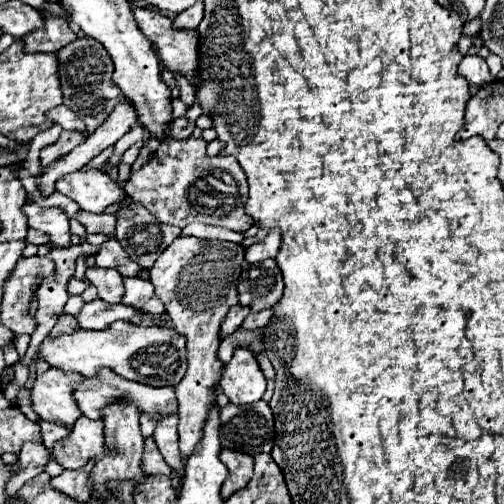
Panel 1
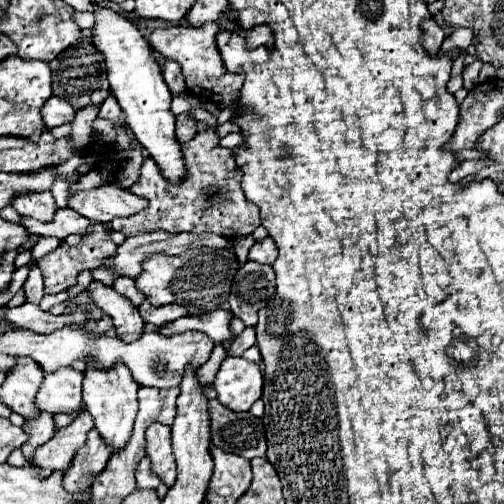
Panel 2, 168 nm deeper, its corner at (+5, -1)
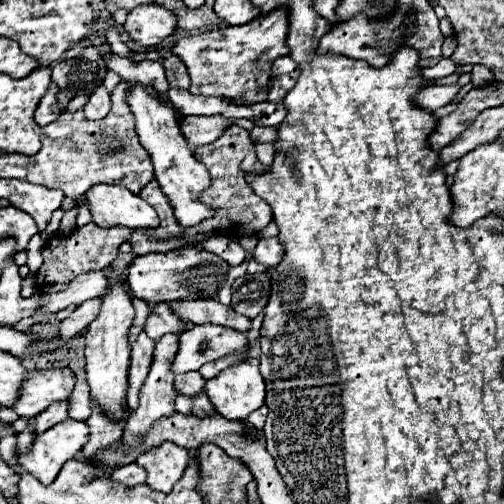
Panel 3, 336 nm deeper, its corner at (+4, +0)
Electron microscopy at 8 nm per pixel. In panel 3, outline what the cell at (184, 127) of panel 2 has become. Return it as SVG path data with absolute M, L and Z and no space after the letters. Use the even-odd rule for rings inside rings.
M186 115L180 119L180 129L188 141L188 147L196 149L200 145L216 141L220 137L220 133L232 123L234 123L234 119L224 119L220 115L216 115L216 117Z

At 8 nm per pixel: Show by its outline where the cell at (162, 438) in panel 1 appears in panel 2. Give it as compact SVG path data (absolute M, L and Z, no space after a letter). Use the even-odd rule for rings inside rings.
M151 424L145 432L145 456L151 460L151 470L159 474L161 482L171 488L175 484L175 456L171 448L171 428L163 424Z

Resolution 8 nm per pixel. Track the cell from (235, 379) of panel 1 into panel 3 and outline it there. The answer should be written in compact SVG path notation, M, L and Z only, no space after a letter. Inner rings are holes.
M246 359L238 365L232 365L224 371L220 371L216 377L212 377L206 387L204 387L208 399L212 401L212 405L216 407L216 411L226 417L226 419L232 419L232 421L238 421L238 419L246 419L252 411L256 411L258 407L262 407L264 403L264 379L258 371L258 359Z

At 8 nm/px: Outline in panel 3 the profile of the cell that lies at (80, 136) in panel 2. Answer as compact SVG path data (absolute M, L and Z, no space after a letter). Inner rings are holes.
M100 85L84 105L84 117L86 119L104 119L104 115L110 111L110 95L104 85Z

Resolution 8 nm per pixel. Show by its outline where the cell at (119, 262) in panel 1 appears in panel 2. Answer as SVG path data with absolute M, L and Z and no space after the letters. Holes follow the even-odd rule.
M117 278L113 288L115 288L119 294L123 294L125 298L129 298L131 304L137 306L137 308L139 308L139 306L143 304L143 300L145 300L143 294L135 288L135 280L133 280L133 278Z

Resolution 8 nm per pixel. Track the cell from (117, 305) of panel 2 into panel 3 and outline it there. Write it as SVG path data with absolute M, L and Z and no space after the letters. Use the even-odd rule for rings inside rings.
M142 331L136 341L132 343L132 357L130 357L130 369L128 369L128 407L134 411L138 407L138 391L148 375L148 369L152 365L152 351L154 341Z

